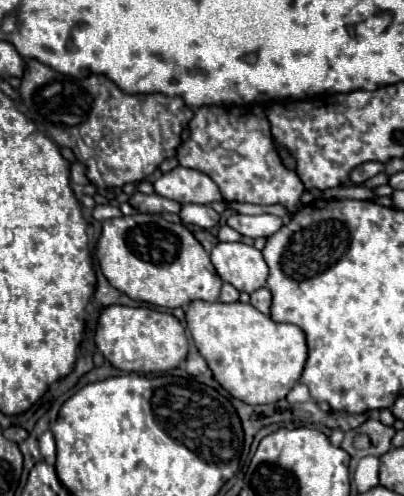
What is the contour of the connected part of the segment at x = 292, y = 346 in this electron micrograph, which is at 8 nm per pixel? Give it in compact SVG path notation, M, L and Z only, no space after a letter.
M191 302L185 310L187 328L215 380L245 404L271 404L287 396L299 382L307 360L305 334L295 324L277 324L251 304Z

